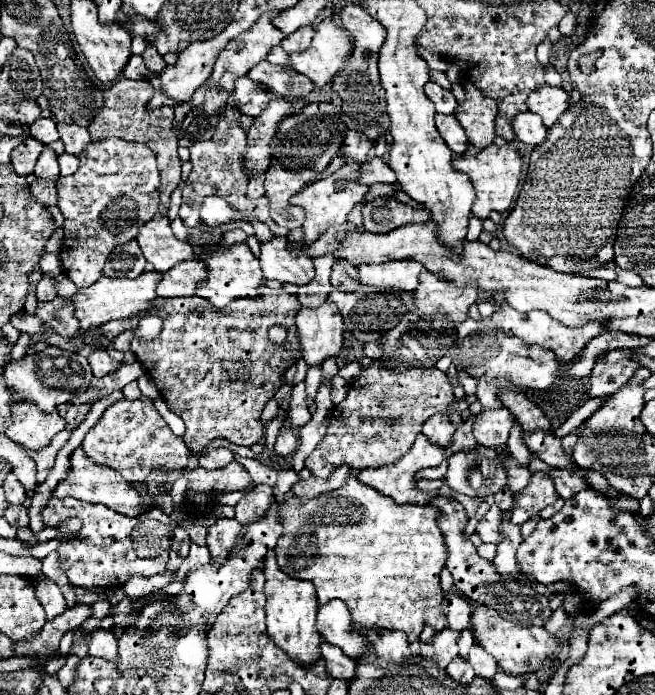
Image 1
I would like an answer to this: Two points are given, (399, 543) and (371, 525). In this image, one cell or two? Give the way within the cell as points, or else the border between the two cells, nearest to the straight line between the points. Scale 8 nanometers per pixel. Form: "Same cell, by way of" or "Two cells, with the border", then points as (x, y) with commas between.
Same cell, by way of (392, 542)

